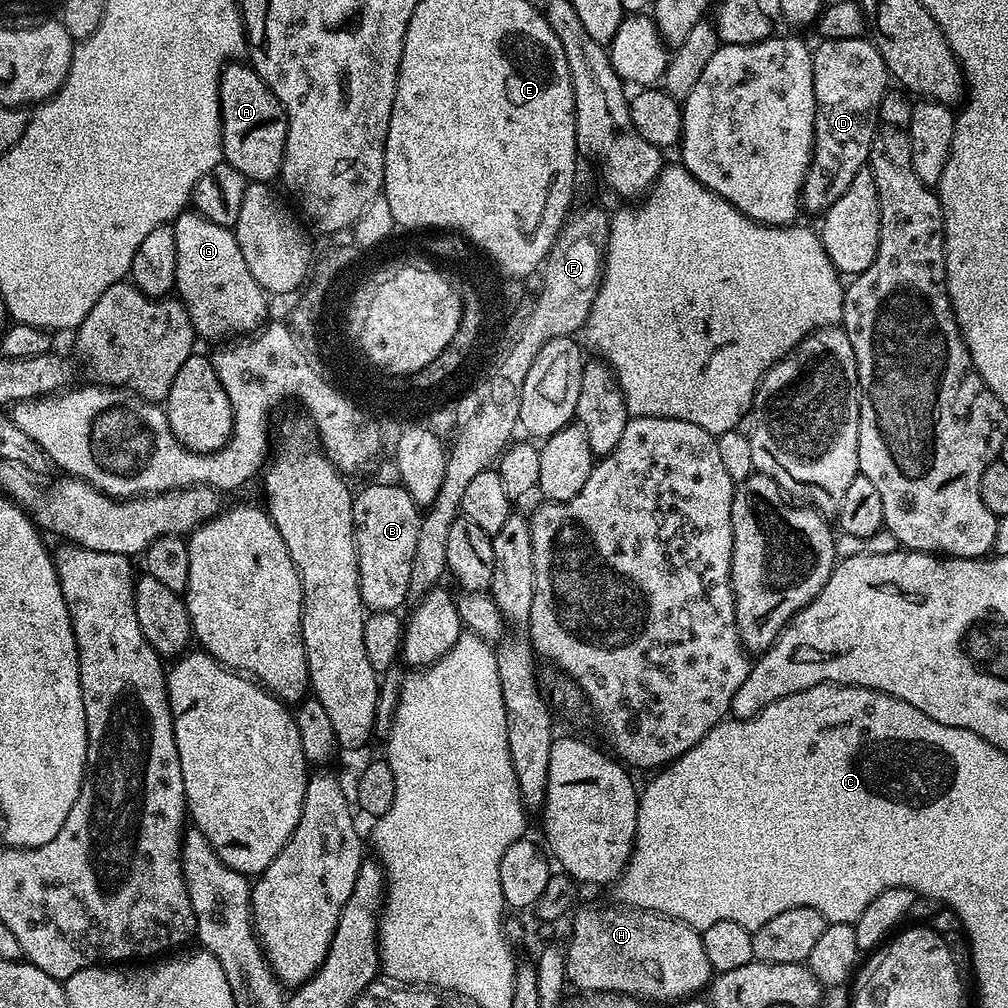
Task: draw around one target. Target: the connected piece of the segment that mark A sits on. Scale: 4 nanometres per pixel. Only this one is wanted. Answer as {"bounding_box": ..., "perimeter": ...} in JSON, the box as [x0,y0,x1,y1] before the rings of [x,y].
{"bounding_box":[220,62,288,182],"perimeter":[[[229,62],[220,75],[223,163],[234,166],[250,182],[272,182],[280,174],[288,119],[270,86],[247,63],[240,63]]]}

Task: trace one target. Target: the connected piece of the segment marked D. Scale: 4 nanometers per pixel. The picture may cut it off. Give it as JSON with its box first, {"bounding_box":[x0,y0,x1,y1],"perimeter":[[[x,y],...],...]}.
{"bounding_box":[802,35,890,213],"perimeter":[[[863,35],[841,40],[821,39],[820,45],[811,49],[816,117],[812,163],[808,165],[802,193],[805,213],[827,212],[842,194],[846,194],[846,186],[850,186],[854,174],[868,163],[890,77],[882,54],[871,39],[866,39]]]}

